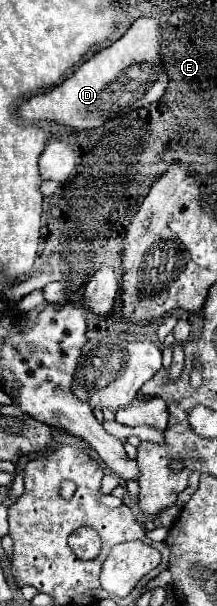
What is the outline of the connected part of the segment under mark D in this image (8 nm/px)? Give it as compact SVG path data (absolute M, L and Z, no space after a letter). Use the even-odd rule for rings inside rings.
M139 17L121 39L117 39L107 49L95 53L89 61L77 67L75 73L67 77L59 87L53 87L43 95L25 101L19 107L19 117L27 121L51 119L75 129L93 129L101 127L107 119L113 119L119 109L131 111L135 107L143 107L157 101L165 93L167 85L169 75L163 67L161 57L159 23L153 17Z

